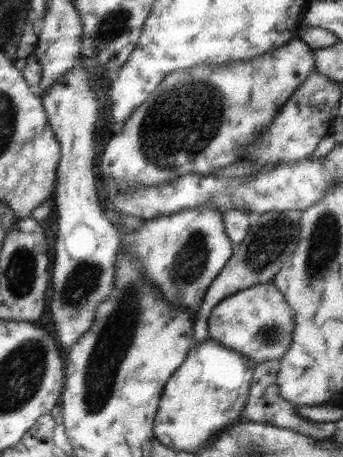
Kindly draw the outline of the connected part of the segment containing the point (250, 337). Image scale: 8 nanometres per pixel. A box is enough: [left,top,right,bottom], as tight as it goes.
[208,282,295,363]

